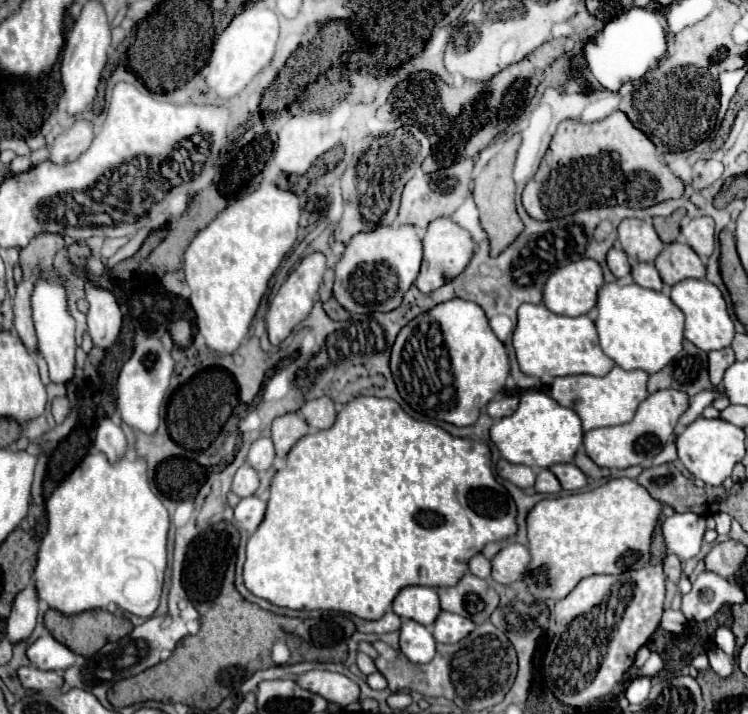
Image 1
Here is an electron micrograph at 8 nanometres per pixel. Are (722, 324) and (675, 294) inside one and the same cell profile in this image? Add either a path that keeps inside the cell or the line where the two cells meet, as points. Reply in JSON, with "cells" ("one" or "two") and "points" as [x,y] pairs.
{"cells":"one","points":[[722,320],[701,304]]}

